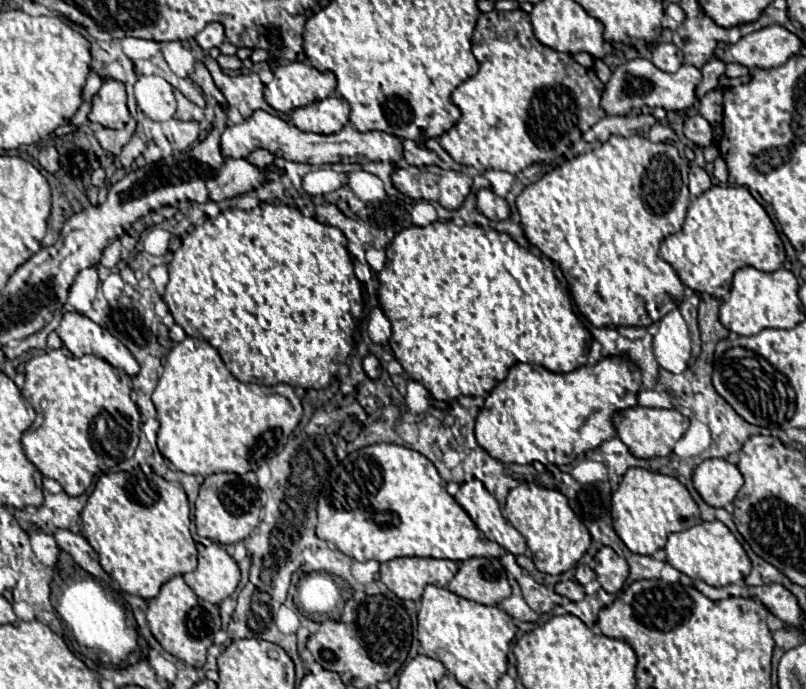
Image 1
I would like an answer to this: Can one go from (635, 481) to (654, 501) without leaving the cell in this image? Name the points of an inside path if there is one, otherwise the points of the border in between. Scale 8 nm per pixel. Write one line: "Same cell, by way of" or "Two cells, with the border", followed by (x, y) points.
Same cell, by way of (651, 490)

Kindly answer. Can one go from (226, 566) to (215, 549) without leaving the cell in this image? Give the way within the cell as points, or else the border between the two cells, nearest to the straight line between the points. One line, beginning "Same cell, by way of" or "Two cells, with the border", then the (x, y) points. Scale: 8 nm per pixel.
Same cell, by way of (226, 565)

